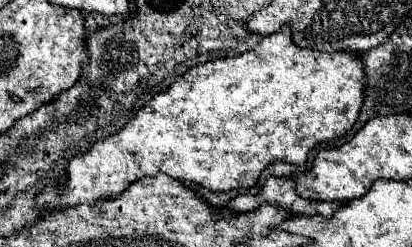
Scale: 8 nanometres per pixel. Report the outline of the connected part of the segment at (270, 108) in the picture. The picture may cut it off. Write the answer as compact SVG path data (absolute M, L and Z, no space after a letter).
M285 24L279 32L263 36L249 52L205 62L187 70L173 86L143 104L121 132L99 140L89 150L73 156L67 166L69 182L65 188L43 188L37 204L49 208L95 204L95 200L117 196L129 188L129 184L145 176L155 176L159 170L181 182L195 182L215 192L253 188L269 164L281 160L303 166L317 144L345 136L357 122L363 98L365 68L359 52L345 50L327 54L295 46L291 28Z

